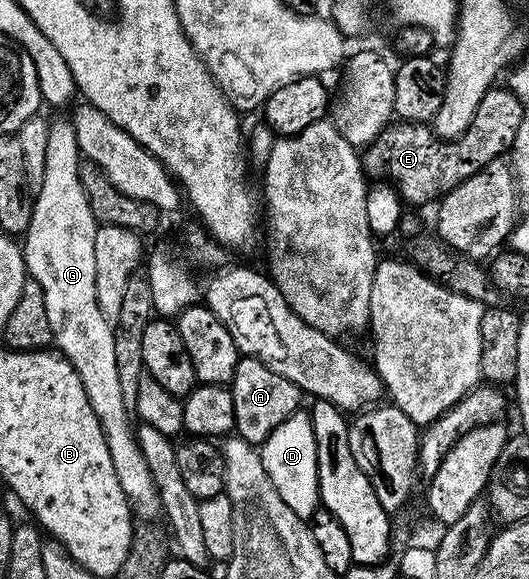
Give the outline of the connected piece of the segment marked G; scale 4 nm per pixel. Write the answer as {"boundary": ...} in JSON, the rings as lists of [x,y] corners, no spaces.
{"boundary":[[[69,118],[53,120],[48,129],[48,145],[45,146],[44,181],[36,188],[32,199],[34,208],[30,224],[21,244],[26,259],[29,278],[44,289],[44,306],[48,313],[48,325],[52,325],[53,346],[76,369],[88,393],[92,413],[100,421],[104,441],[108,445],[108,457],[112,457],[112,469],[116,469],[116,481],[124,489],[135,516],[150,521],[162,509],[162,502],[140,453],[135,430],[130,427],[131,408],[124,405],[120,393],[120,376],[116,369],[116,341],[111,320],[100,313],[96,301],[96,233],[99,222],[88,205],[86,190],[80,174],[80,152],[76,145],[76,129]]]}

